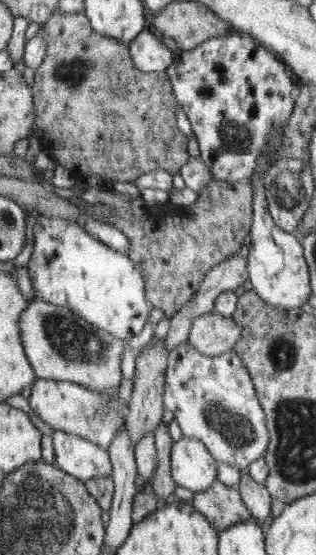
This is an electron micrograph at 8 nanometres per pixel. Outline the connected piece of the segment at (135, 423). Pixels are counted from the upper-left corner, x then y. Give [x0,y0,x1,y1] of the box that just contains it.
[125,339,169,448]

